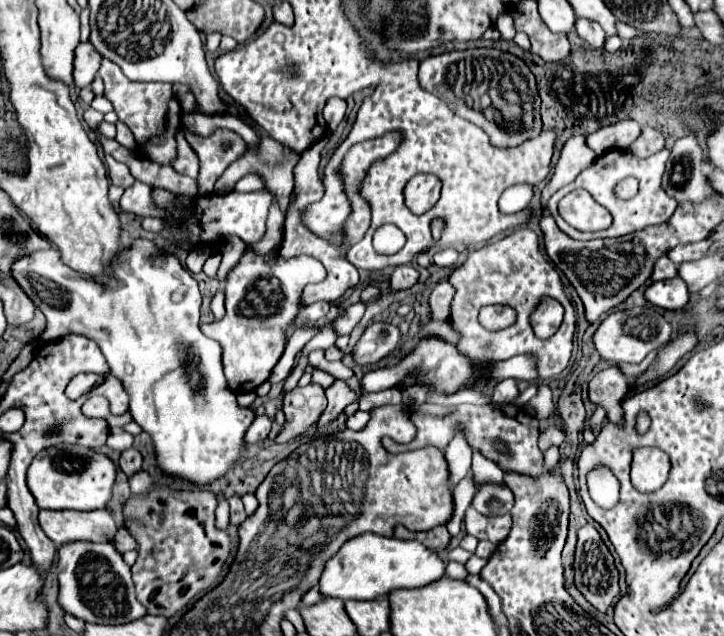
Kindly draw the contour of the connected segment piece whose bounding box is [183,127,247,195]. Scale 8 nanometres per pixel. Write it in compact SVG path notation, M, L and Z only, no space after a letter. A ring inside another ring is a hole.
M183 127L183 135L199 157L199 165L201 165L199 177L197 177L199 195L211 195L215 181L237 157L245 153L247 145L235 131L229 131L229 129L217 129L213 131L213 135L201 137L191 133L187 127ZM223 145L229 145L229 147L223 149Z

